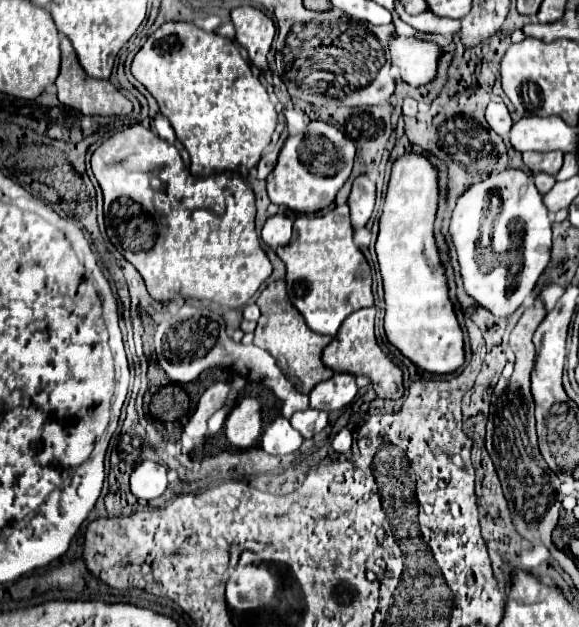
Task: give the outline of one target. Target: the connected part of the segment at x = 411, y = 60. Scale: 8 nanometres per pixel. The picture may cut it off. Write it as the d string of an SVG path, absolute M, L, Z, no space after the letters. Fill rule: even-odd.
M395 35L389 41L393 67L397 75L413 85L413 87L425 87L429 85L437 75L437 65L443 55L443 49L425 39L397 39Z

